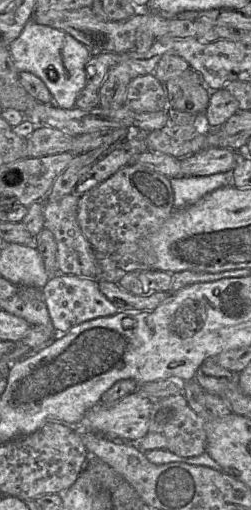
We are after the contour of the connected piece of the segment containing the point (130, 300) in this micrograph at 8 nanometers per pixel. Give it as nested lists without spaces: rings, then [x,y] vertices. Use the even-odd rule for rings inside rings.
[[[98,280],[100,291],[122,313],[135,313],[154,310],[165,302],[171,293],[154,292],[148,295],[134,295],[123,290],[118,283],[109,280]]]

